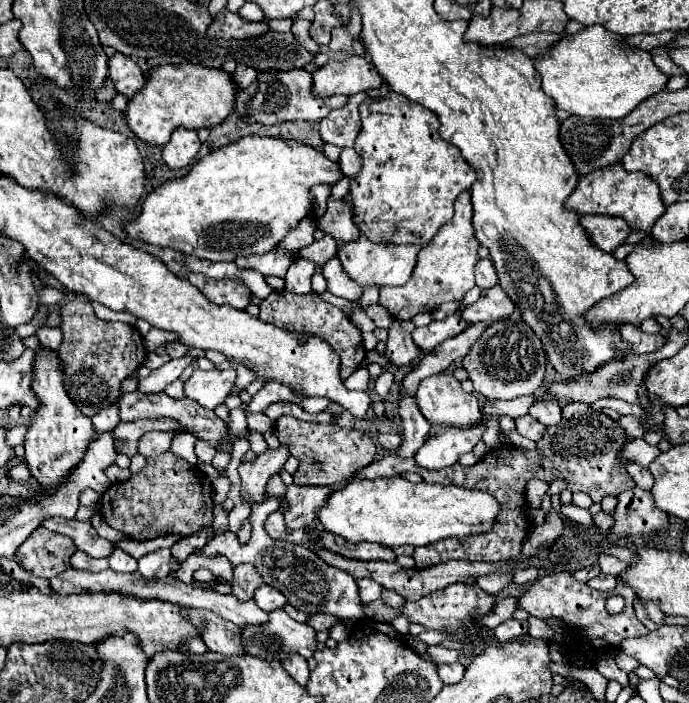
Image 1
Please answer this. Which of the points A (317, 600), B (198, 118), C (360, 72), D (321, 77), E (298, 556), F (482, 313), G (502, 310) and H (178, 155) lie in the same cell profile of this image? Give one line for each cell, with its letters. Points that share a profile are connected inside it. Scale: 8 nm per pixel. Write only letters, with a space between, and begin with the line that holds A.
A E
B
C D
F G
H

